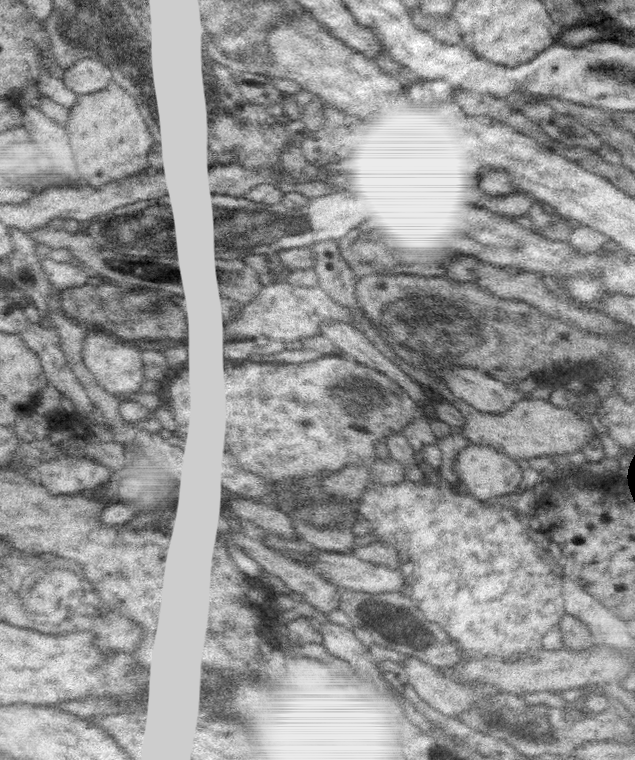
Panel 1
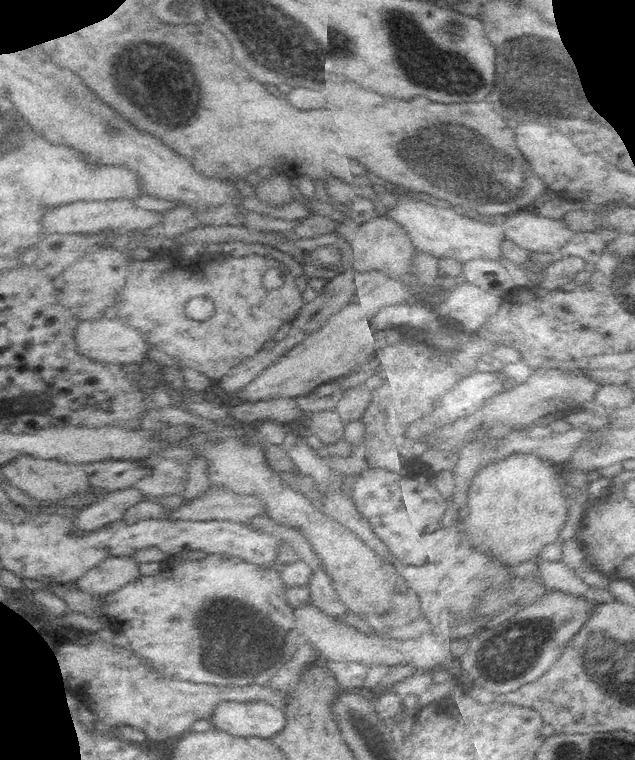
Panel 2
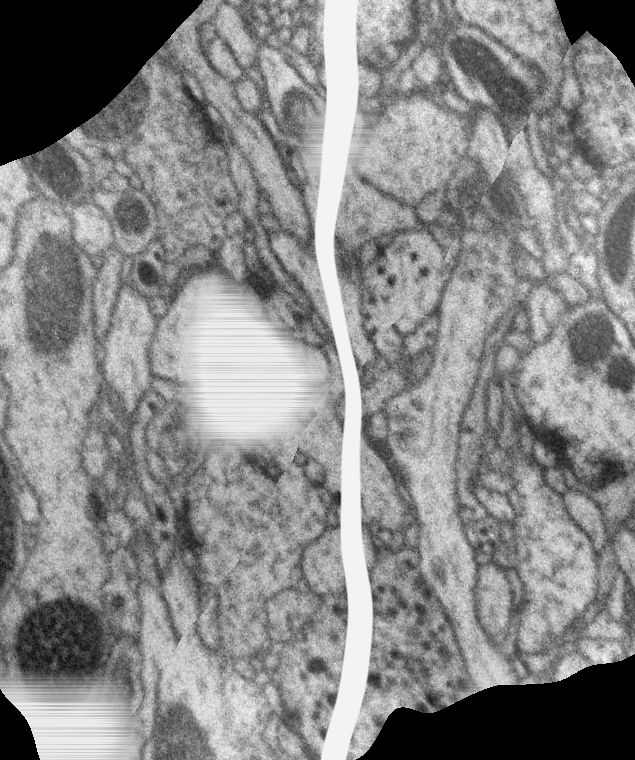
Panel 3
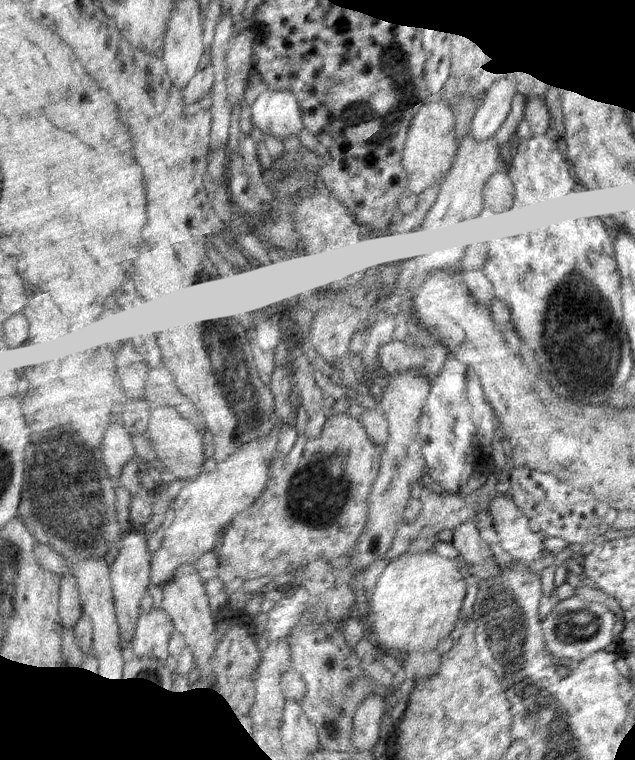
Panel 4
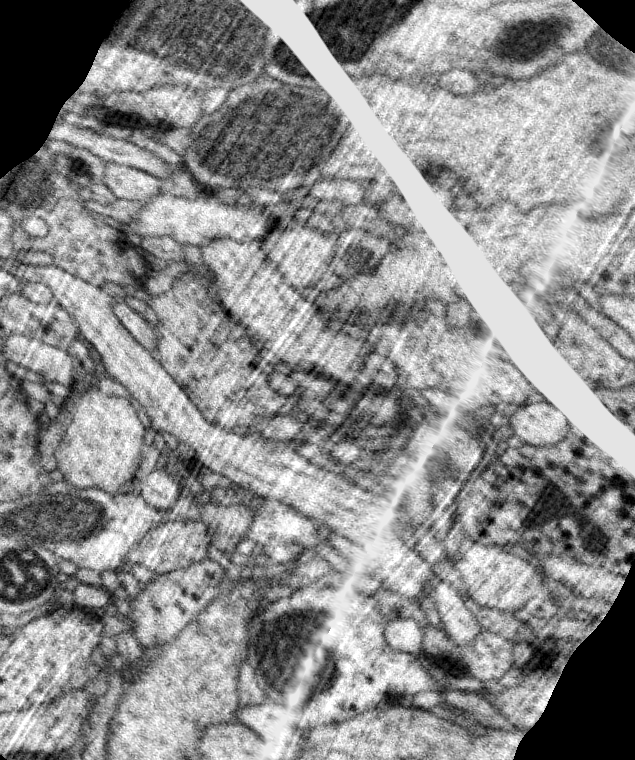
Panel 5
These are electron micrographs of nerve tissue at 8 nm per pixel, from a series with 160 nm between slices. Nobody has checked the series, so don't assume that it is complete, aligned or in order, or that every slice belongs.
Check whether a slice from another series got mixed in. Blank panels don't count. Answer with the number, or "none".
none

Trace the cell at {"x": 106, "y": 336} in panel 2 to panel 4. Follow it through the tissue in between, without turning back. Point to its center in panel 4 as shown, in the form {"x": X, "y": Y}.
{"x": 275, "y": 110}

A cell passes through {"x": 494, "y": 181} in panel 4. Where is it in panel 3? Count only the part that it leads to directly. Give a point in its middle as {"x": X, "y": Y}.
{"x": 580, "y": 508}

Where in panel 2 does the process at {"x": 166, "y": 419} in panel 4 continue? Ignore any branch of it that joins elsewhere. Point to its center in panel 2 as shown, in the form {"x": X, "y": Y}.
{"x": 379, "y": 242}

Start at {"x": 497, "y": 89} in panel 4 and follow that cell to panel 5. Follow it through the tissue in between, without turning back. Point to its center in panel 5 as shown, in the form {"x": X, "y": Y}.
{"x": 464, "y": 630}

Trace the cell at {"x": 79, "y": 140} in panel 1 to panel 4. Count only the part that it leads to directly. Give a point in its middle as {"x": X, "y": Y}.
{"x": 418, "y": 603}

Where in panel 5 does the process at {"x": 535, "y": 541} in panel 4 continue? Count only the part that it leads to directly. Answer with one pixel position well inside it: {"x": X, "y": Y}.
{"x": 162, "y": 549}

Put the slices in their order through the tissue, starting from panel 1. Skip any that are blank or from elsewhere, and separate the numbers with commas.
1, 3, 2, 5, 4

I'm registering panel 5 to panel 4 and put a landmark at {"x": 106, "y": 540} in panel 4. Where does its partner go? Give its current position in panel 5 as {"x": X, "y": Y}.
{"x": 223, "y": 166}

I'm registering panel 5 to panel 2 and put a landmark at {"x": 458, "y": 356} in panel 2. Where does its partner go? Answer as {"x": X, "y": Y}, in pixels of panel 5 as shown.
{"x": 175, "y": 330}

